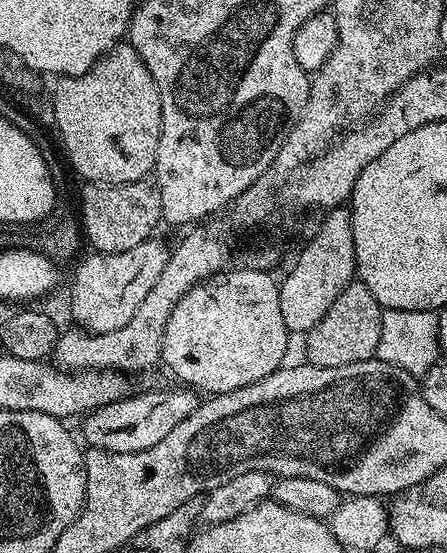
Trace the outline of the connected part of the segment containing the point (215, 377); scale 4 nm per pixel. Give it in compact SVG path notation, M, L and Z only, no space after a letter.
M254 266L234 268L202 280L187 291L173 306L163 335L161 360L179 379L176 381L211 396L261 382L284 367L287 356L289 333L285 318L281 318L276 277Z

